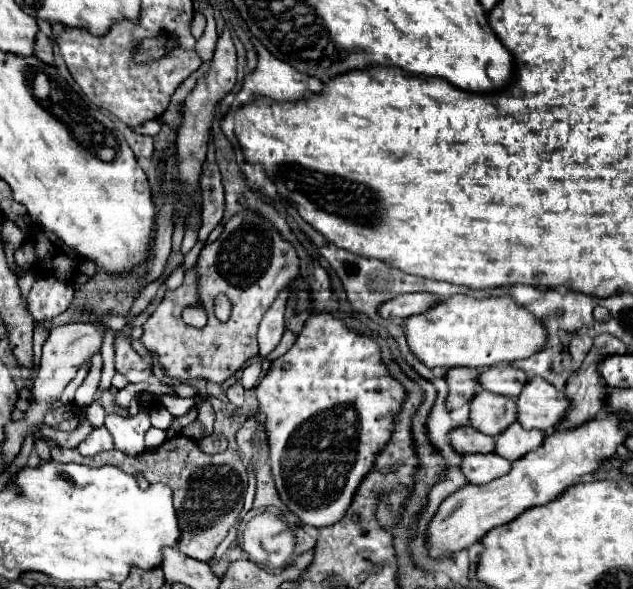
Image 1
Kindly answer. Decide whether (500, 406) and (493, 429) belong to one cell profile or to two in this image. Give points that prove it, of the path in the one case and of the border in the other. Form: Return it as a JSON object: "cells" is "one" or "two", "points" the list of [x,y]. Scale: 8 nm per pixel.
{"cells":"one","points":[[490,415]]}

